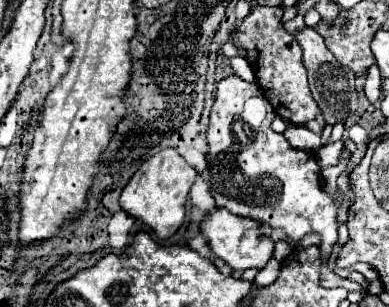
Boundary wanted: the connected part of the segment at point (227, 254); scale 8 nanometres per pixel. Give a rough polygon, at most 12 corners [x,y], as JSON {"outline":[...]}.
{"outline":[[216,208],[200,222],[232,270],[262,268],[274,242],[260,224]]}

